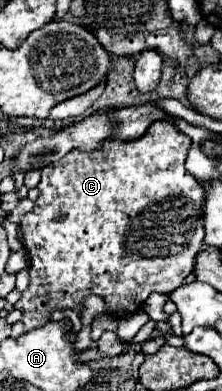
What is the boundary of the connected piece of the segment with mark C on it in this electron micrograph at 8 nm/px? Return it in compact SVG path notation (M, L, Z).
M156 120L156 122L150 124L146 134L136 138L136 140L130 140L130 142L110 140L110 146L102 146L100 150L92 150L92 152L70 150L58 162L52 162L52 164L42 168L42 178L40 178L40 184L36 186L40 190L40 196L34 202L34 208L28 214L24 214L22 222L20 222L20 230L22 230L22 238L24 238L24 248L30 254L30 286L22 292L22 298L16 302L16 308L20 308L24 312L22 322L24 322L26 330L44 326L50 320L50 312L54 312L54 310L64 310L64 308L78 310L80 302L88 294L102 296L106 300L106 306L108 306L106 314L118 316L118 312L128 312L130 314L130 312L140 310L140 306L144 304L148 294L152 294L152 292L170 294L172 290L176 290L182 284L182 280L194 268L196 254L204 246L204 222L202 222L204 214L202 214L202 208L204 208L206 188L192 174L188 174L186 168L184 168L184 160L186 160L188 150L190 150L190 138L186 134L182 134L170 120Z

